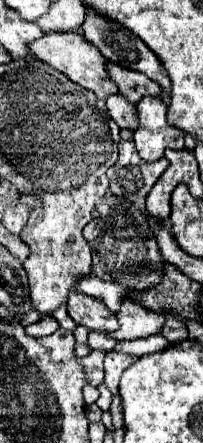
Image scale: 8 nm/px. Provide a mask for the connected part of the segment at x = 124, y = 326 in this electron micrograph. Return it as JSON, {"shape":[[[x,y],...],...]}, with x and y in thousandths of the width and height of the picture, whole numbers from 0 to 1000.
{"shape":[[[655,677],[606,682],[606,704],[586,704],[576,722],[596,740],[537,754],[537,758],[567,758],[576,767],[665,767],[665,763],[724,763],[754,754],[793,754],[813,736],[813,713],[744,704]]]}

